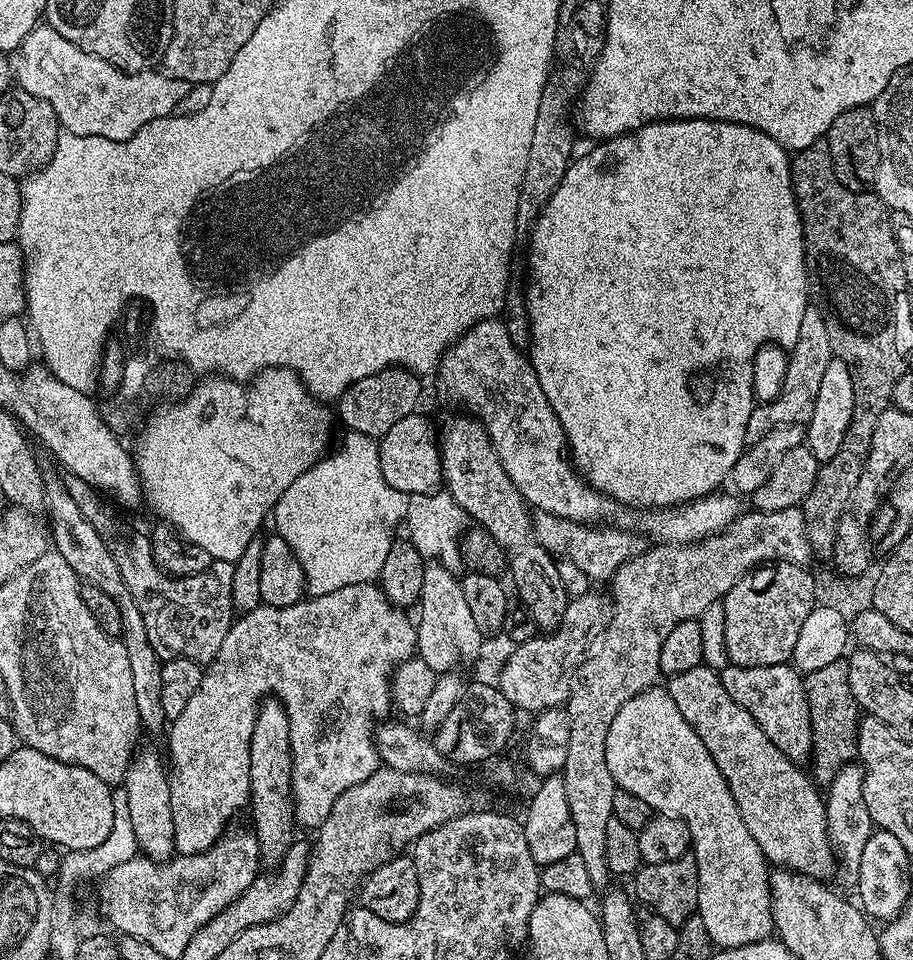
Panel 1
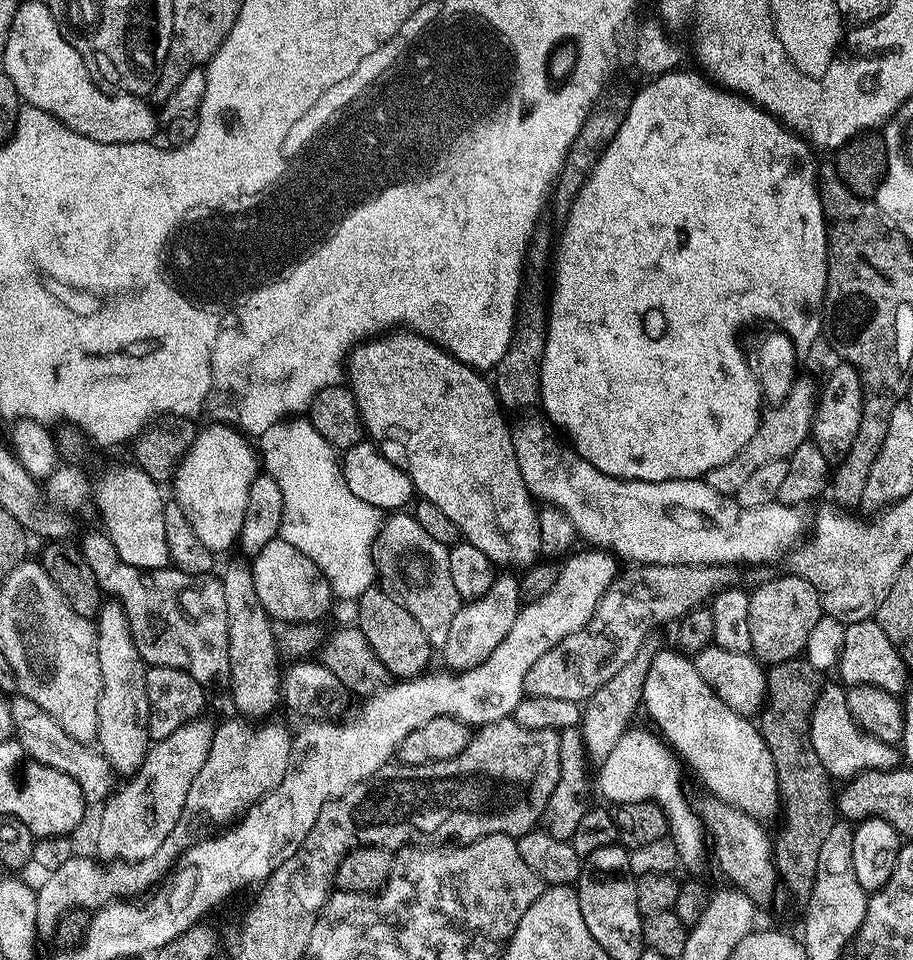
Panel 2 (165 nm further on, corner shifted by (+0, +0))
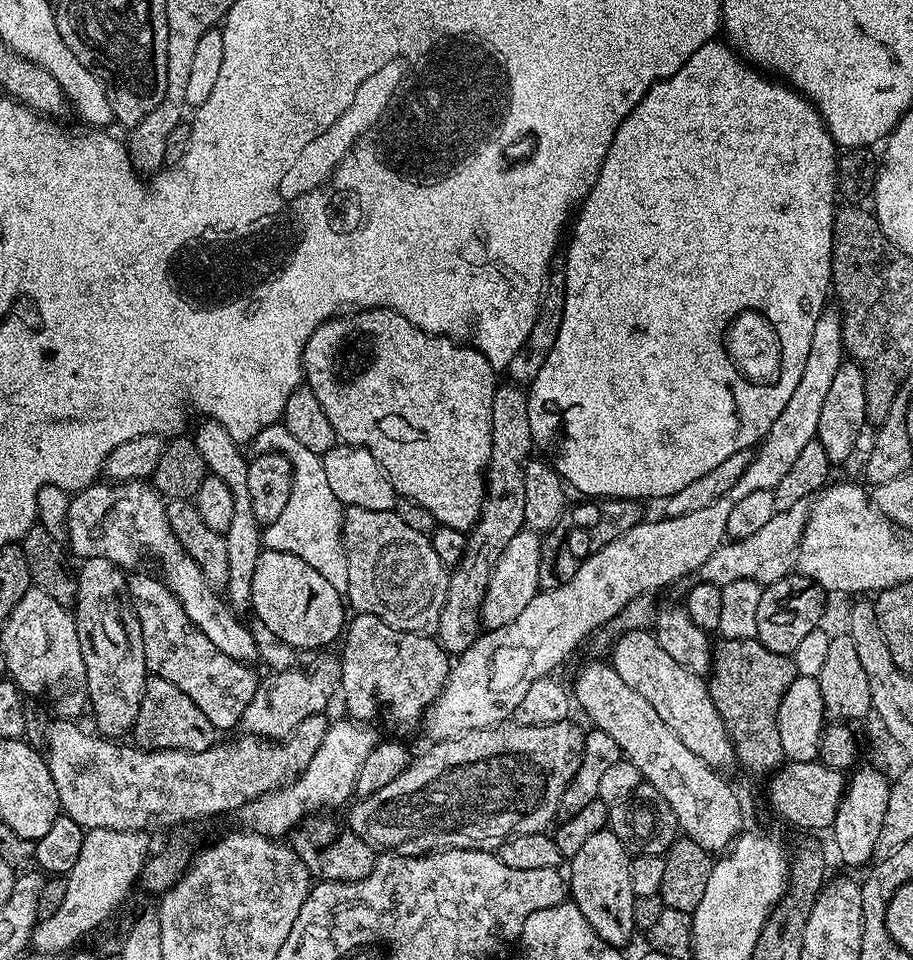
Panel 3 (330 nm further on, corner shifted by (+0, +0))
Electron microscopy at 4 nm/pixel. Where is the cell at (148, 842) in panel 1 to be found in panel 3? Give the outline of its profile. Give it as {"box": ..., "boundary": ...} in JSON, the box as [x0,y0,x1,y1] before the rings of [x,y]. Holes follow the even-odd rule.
{"box":[74,558,150,738],"boundary":[[[90,558],[83,561],[79,565],[76,572],[76,585],[78,586],[78,594],[76,595],[76,603],[74,605],[74,615],[76,617],[76,629],[78,630],[78,642],[82,646],[82,658],[86,662],[86,686],[88,687],[88,703],[90,705],[90,713],[96,719],[95,731],[105,738],[120,738],[123,734],[131,733],[134,722],[138,718],[138,706],[142,706],[142,694],[144,693],[144,681],[148,679],[150,673],[146,666],[146,658],[144,657],[144,647],[142,646],[142,626],[138,622],[136,612],[132,608],[132,599],[128,593],[128,581],[125,573],[114,562],[110,562],[106,558]]]}

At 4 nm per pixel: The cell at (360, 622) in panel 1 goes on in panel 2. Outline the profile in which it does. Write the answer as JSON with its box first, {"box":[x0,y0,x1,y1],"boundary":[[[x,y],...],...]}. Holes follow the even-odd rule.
{"box":[96,718,214,862],"boundary":[[[205,718],[192,720],[174,730],[170,738],[155,741],[135,776],[127,781],[124,789],[113,791],[103,801],[100,829],[96,832],[96,848],[104,858],[119,858],[125,862],[148,862],[168,840],[176,828],[184,807],[189,807],[193,795],[192,783],[212,753],[214,724]]]}

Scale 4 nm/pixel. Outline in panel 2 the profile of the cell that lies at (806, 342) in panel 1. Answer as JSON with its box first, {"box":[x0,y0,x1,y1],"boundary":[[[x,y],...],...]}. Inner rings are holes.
{"box":[707,374,818,497],"boundary":[[[805,374],[797,375],[796,381],[790,386],[788,396],[779,404],[769,407],[761,415],[758,430],[754,430],[754,438],[738,450],[738,454],[730,462],[710,470],[707,474],[708,487],[718,490],[718,494],[735,497],[736,491],[758,470],[758,466],[766,466],[766,462],[787,460],[812,435],[812,419],[816,413],[818,399],[818,384]],[[769,411],[769,412],[768,412]]]}

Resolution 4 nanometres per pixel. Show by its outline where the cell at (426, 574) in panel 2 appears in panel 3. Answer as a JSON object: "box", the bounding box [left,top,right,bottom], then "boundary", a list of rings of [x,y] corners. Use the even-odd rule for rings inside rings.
{"box":[344,508,449,634],"boundary":[[[349,508],[344,510],[344,553],[346,554],[346,568],[348,570],[348,590],[346,600],[349,605],[353,604],[356,612],[365,612],[366,614],[374,614],[378,618],[382,618],[382,622],[386,622],[386,626],[394,626],[403,632],[419,632],[428,634],[436,627],[436,623],[440,621],[442,614],[442,606],[446,606],[446,594],[448,593],[448,577],[449,569],[445,568],[442,558],[438,558],[438,554],[434,554],[434,546],[431,539],[425,533],[418,530],[410,530],[410,526],[406,526],[406,522],[402,522],[402,518],[396,516],[395,511],[383,512],[382,510],[366,510],[365,508]]]}

